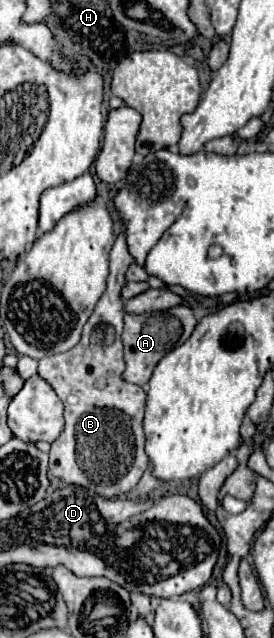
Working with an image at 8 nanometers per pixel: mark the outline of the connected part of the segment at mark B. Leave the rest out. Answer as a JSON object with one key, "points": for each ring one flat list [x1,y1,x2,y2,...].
{"points":[[120,233,116,237,112,251,110,251,108,287,106,287,104,295,100,297,94,313,86,321,80,343,74,345,66,353,58,353,58,355,40,359,40,367,38,367,38,375,54,389,58,399,64,403,64,421,66,421,64,431,50,445,48,471,68,485,80,485,80,487,96,491,98,495,104,495,108,499,124,497,130,489,136,487,142,473,148,469,148,457,144,453,144,431,142,431,146,393,142,387,124,383,120,379,120,375,124,371,124,359,122,359,122,355,124,355,124,351,122,351,124,301,120,297,120,289,126,283,124,273,132,261,134,261,134,257,128,251,126,235]]}

